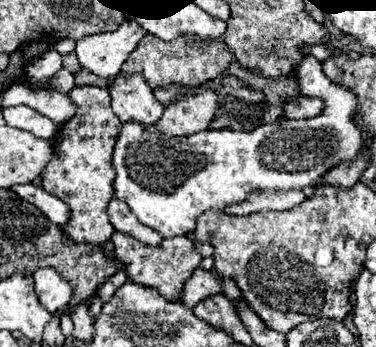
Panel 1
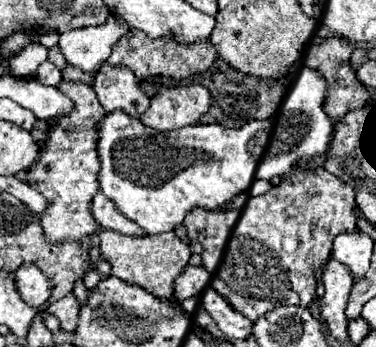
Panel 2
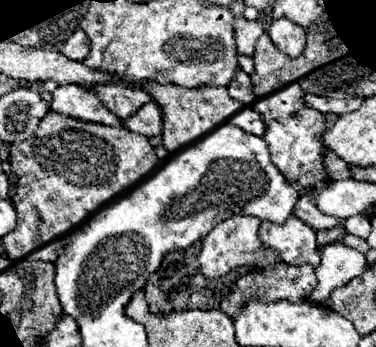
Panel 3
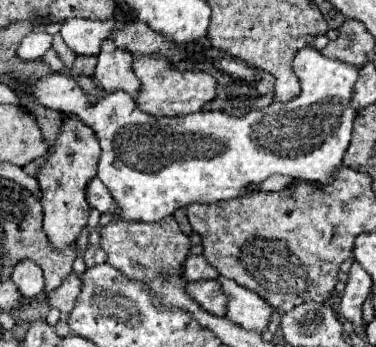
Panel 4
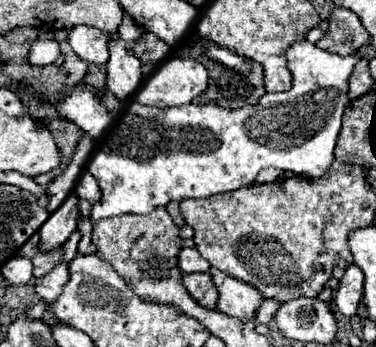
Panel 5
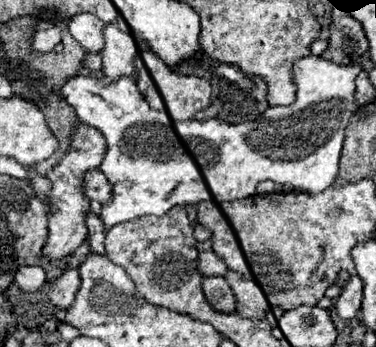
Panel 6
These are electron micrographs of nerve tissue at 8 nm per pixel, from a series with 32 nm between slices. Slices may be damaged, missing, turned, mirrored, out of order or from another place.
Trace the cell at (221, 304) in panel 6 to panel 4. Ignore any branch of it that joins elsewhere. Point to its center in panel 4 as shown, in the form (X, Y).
(209, 295)

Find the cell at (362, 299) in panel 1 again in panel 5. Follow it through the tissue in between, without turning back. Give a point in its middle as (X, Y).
(351, 290)

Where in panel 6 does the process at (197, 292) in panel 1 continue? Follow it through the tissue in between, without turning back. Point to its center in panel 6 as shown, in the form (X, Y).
(209, 263)

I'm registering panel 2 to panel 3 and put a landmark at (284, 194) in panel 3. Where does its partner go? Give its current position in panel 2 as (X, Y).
(102, 130)

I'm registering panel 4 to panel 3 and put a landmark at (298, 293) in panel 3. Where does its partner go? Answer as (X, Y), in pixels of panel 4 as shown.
(136, 27)

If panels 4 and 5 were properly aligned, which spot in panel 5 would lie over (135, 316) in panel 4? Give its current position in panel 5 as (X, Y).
(126, 308)

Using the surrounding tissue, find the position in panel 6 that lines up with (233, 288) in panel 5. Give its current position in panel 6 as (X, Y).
(249, 292)

